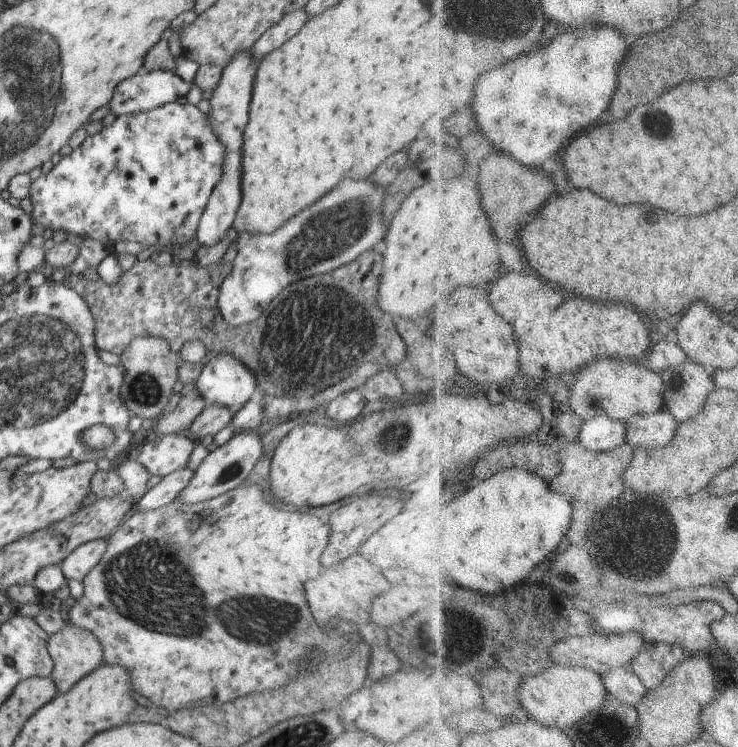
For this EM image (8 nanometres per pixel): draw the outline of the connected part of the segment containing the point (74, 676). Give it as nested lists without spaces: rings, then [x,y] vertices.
[[[68,622],[59,631],[49,635],[47,653],[52,657],[53,669],[51,678],[58,692],[70,690],[86,674],[91,673],[103,663],[103,652],[100,641],[88,629],[78,628]]]

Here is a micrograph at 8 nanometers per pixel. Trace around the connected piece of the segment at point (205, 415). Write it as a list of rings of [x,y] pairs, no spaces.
[[[208,404],[206,408],[196,417],[196,420],[187,430],[197,442],[201,442],[205,436],[215,436],[224,427],[232,424],[235,412],[228,407],[217,404]]]

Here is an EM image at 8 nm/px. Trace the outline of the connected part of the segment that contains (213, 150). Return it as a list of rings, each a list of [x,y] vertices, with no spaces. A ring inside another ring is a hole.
[[[168,102],[165,106],[158,106],[154,110],[144,110],[144,112],[138,112],[138,114],[118,116],[110,126],[104,126],[94,136],[88,135],[84,143],[74,149],[70,156],[57,158],[54,168],[48,174],[42,173],[40,178],[36,178],[32,182],[30,200],[32,201],[34,210],[32,210],[31,218],[33,219],[34,225],[40,224],[44,228],[52,228],[54,231],[62,230],[62,232],[76,234],[79,237],[88,236],[88,238],[94,238],[94,240],[101,241],[107,245],[126,242],[126,240],[134,240],[146,248],[156,244],[176,244],[179,246],[188,244],[190,241],[194,241],[200,218],[203,216],[204,210],[206,210],[210,196],[218,182],[222,180],[222,168],[226,164],[226,148],[224,146],[226,144],[220,142],[218,136],[214,134],[208,114],[203,113],[197,106],[193,106],[189,102],[186,104]]]

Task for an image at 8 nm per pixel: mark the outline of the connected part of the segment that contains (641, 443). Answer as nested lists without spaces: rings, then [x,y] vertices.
[[[670,411],[635,414],[629,423],[628,440],[636,447],[655,449],[673,441],[681,422]]]

